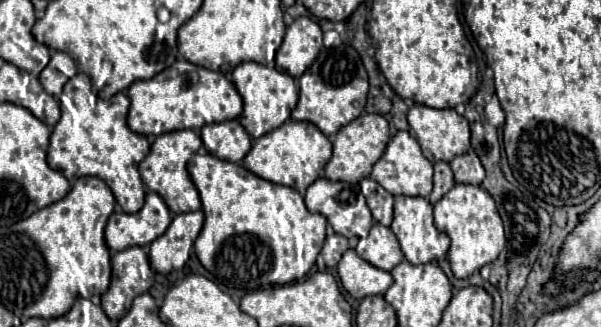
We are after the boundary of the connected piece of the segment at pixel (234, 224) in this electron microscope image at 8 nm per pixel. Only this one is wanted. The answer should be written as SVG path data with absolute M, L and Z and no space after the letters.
M194 154L188 162L188 172L196 184L202 200L202 212L206 216L204 228L194 242L196 256L200 252L200 264L218 278L226 288L240 288L254 292L268 284L290 284L308 274L316 256L322 250L326 238L326 218L322 214L308 212L304 198L290 186L268 182L240 164L220 160L212 154Z

